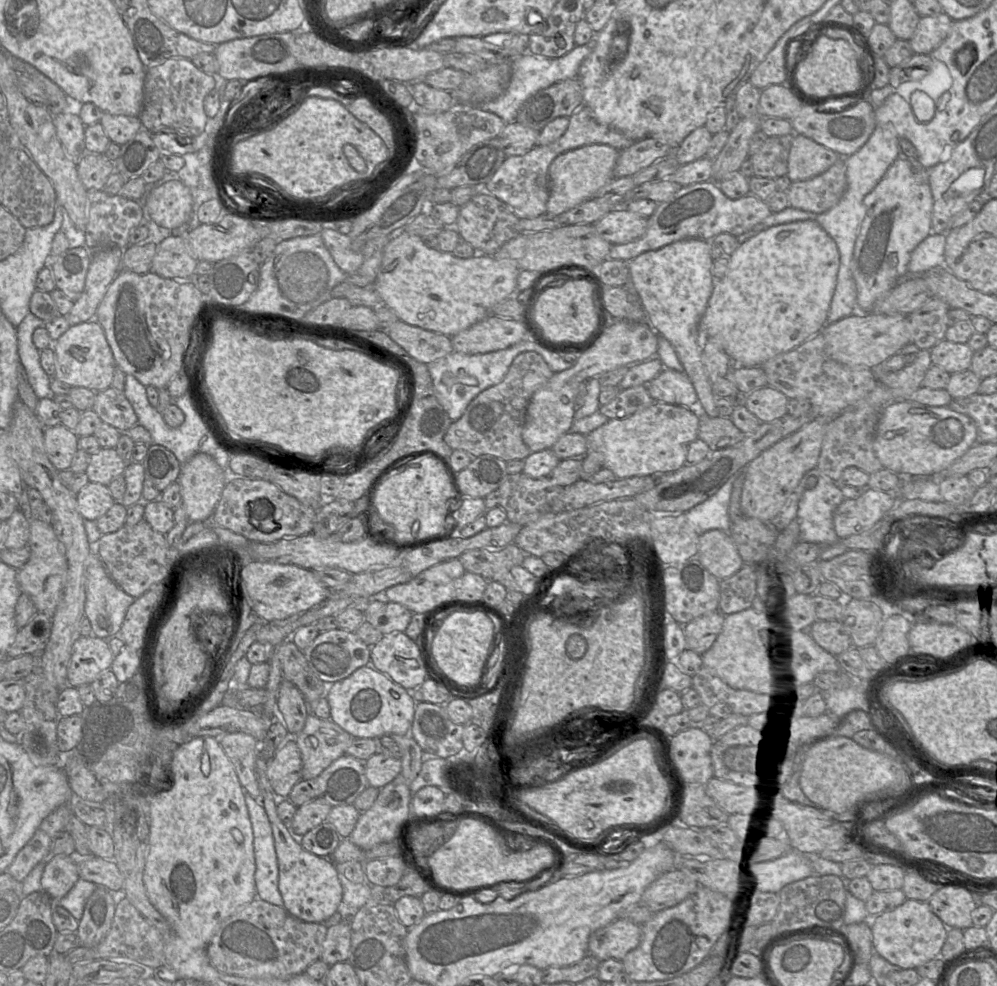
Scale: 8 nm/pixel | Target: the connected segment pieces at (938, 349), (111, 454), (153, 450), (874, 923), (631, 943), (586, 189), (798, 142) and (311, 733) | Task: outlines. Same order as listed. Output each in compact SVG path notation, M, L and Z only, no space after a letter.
M946 338L930 350L932 364L939 366L949 374L970 369L974 351L967 343L956 343Z
M101 448L91 456L86 474L90 482L109 486L113 479L124 474L127 464L115 448Z
M152 444L149 446L141 463L144 467L145 478L151 479L161 492L178 481L181 463L174 453L163 445Z
M906 899L891 911L885 911L870 919L873 949L889 963L903 969L919 966L940 956L948 928L932 912L928 902Z
M617 918L607 926L594 931L588 941L588 954L600 961L614 958L621 960L641 941L641 925Z
M590 144L558 155L549 166L549 214L560 215L590 199L614 178L613 171L619 151L607 144Z
M794 134L788 157L788 177L792 182L811 179L828 170L841 156L801 134Z
M309 713L303 729L296 735L303 762L302 780L317 778L332 762L346 754L354 737L334 723L331 719L322 719Z

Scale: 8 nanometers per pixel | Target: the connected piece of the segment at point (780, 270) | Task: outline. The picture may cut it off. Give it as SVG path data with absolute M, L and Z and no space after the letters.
M800 220L769 227L748 239L741 239L738 248L728 258L728 270L723 278L716 280L706 310L699 322L699 328L707 334L708 339L712 339L716 344L721 346L734 365L746 367L761 366L775 356L798 347L806 340L822 331L827 324L827 316L835 291L840 265L840 254L836 242L818 222L814 220Z

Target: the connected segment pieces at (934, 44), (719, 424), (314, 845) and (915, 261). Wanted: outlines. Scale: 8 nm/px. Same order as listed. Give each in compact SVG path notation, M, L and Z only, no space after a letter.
M944 12L936 16L921 16L909 40L914 54L931 54L949 34L952 22Z
M706 414L699 417L698 438L704 441L711 451L731 447L745 435L730 418L710 417Z
M324 821L298 839L306 851L319 857L330 858L342 838L333 824Z
M931 233L912 251L908 263L909 274L922 274L944 265L946 233Z

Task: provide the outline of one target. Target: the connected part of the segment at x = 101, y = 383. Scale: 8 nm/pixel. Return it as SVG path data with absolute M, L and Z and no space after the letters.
M96 319L71 325L53 343L52 348L56 360L54 378L57 380L72 387L85 387L94 391L102 391L111 387L116 362L105 331Z

